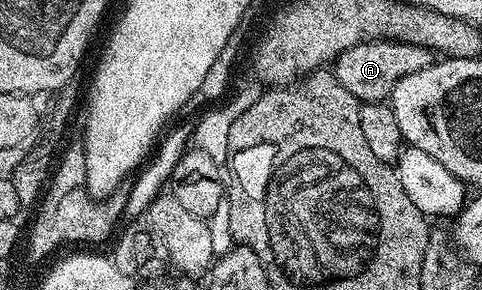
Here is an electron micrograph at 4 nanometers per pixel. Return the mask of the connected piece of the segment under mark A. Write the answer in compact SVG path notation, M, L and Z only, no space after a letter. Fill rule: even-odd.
M366 40L362 44L349 46L334 60L333 71L337 82L349 90L361 102L383 102L388 99L395 83L405 74L425 70L433 62L432 49L419 44L408 44L406 40Z

